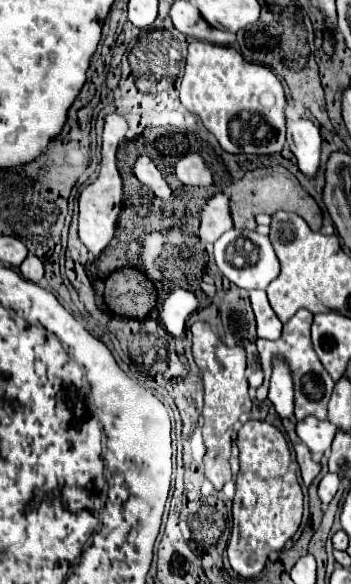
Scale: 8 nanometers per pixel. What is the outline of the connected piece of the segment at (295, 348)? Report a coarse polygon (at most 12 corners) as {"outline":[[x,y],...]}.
{"outline":[[299,309],[275,341],[257,339],[267,399],[273,359],[295,379],[295,417],[327,419],[333,379],[311,345],[313,313]]}

